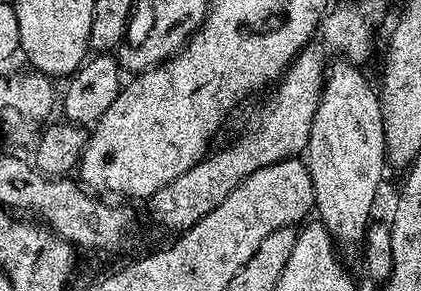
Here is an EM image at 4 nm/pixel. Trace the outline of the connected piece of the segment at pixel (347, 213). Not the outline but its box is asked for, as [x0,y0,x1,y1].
[306,60,386,247]

